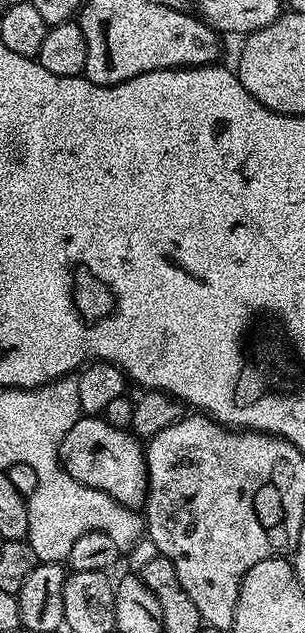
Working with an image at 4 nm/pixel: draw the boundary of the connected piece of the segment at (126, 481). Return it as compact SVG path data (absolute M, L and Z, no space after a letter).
M83 416L58 444L58 461L80 484L102 490L130 510L146 505L146 452L129 429L117 430L102 416Z

